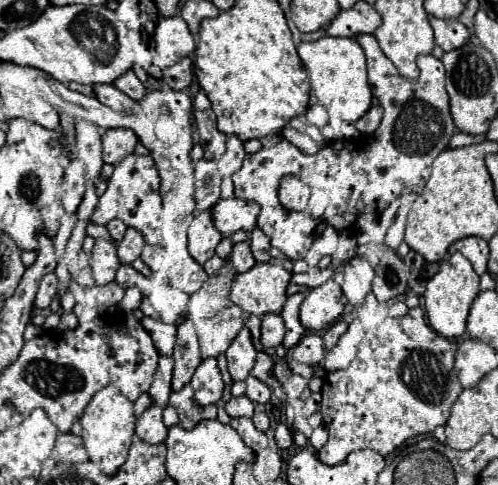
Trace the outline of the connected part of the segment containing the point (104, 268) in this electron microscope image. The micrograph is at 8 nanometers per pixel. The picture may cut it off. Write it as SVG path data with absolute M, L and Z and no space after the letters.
M96 239L96 247L92 251L92 275L98 285L106 285L114 281L114 275L120 267L116 257L116 247L106 239Z

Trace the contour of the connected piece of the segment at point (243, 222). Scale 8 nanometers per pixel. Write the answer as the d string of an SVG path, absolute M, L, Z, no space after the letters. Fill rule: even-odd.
M238 197L220 199L212 207L212 223L224 237L230 237L240 229L250 231L256 225L258 211L260 211L260 205L254 201L246 201Z

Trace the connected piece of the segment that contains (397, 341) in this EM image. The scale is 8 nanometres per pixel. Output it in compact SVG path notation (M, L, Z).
M422 307L410 309L404 317L388 317L380 327L368 331L358 347L356 359L346 369L328 371L324 375L320 413L324 417L324 427L328 429L330 439L318 451L318 459L326 465L338 465L358 449L372 449L386 457L406 439L432 433L436 427L446 425L450 407L462 391L458 377L452 371L454 355L456 345L426 323Z

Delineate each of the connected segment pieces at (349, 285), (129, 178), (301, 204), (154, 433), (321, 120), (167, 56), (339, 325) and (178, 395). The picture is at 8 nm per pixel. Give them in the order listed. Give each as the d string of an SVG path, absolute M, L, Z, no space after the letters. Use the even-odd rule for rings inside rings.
M352 257L344 265L342 275L344 275L342 291L344 291L346 299L352 305L360 305L364 301L364 297L372 291L374 267L368 261L364 261L364 257Z
M130 153L128 157L124 157L124 161L120 161L120 165L114 167L112 177L108 179L108 189L98 199L92 221L106 225L108 221L118 217L128 227L138 229L144 235L144 241L148 245L160 245L162 243L162 235L160 235L162 197L158 193L158 185L160 185L160 175L158 175L158 169L154 165L154 159L150 155Z
M284 177L284 181L280 181L280 189L278 189L278 197L280 203L290 209L290 211L300 211L308 207L308 199L310 199L310 187L304 185L300 181L300 177Z
M150 405L136 421L136 435L148 443L162 443L168 435L168 427L162 421L162 409Z
M316 103L316 105L312 105L308 109L306 119L308 119L308 123L312 123L316 127L324 127L328 123L328 113L326 113L326 109L320 103Z
M178 13L174 17L160 17L160 23L154 33L154 43L160 67L170 67L196 49L196 39Z
M340 319L340 321L332 323L332 325L322 333L322 339L324 339L326 349L330 349L330 347L334 347L334 345L338 343L338 339L340 339L340 335L346 331L346 327L348 327L348 325Z
M184 385L184 389L172 391L168 401L170 401L170 405L176 407L178 417L180 417L180 425L184 429L192 429L196 425L196 421L200 421L200 419L216 419L216 405L200 407L194 399L192 385Z

